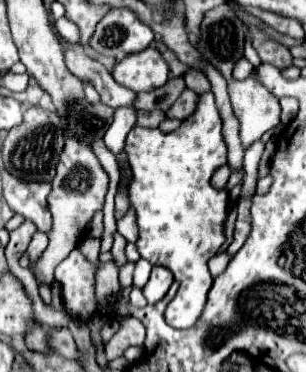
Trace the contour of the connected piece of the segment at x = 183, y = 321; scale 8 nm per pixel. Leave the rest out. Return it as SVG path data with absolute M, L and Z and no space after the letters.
M198 94L196 110L170 134L164 134L158 128L134 126L126 136L124 150L134 176L130 184L130 202L138 216L136 248L142 258L154 266L168 268L180 282L180 290L166 308L166 322L174 328L190 328L190 324L198 320L212 286L212 276L206 264L224 244L224 222L228 216L228 192L210 186L210 176L228 162L228 148L222 138L222 120L214 104L214 94Z

